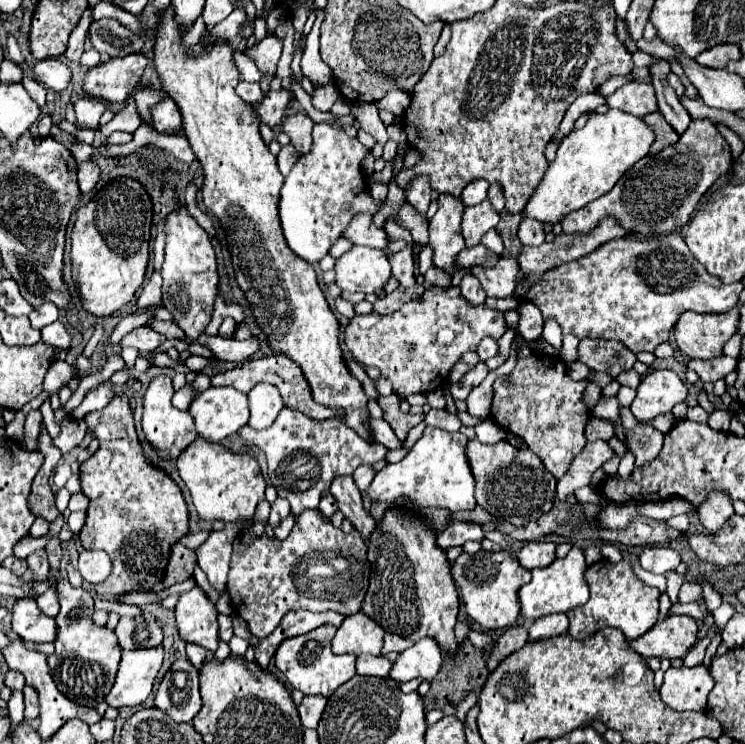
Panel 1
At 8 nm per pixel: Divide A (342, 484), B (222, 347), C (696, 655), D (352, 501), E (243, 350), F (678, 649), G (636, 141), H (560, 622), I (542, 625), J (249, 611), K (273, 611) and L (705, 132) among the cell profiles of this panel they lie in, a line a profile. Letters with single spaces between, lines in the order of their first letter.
A D
B E
C
F
G
H I
J K
L

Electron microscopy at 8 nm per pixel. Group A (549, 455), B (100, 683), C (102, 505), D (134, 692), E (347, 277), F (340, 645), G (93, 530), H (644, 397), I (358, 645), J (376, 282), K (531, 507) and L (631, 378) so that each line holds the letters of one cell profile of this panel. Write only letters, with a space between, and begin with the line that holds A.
A
B
C G
D
E J
F I
H
K
L

